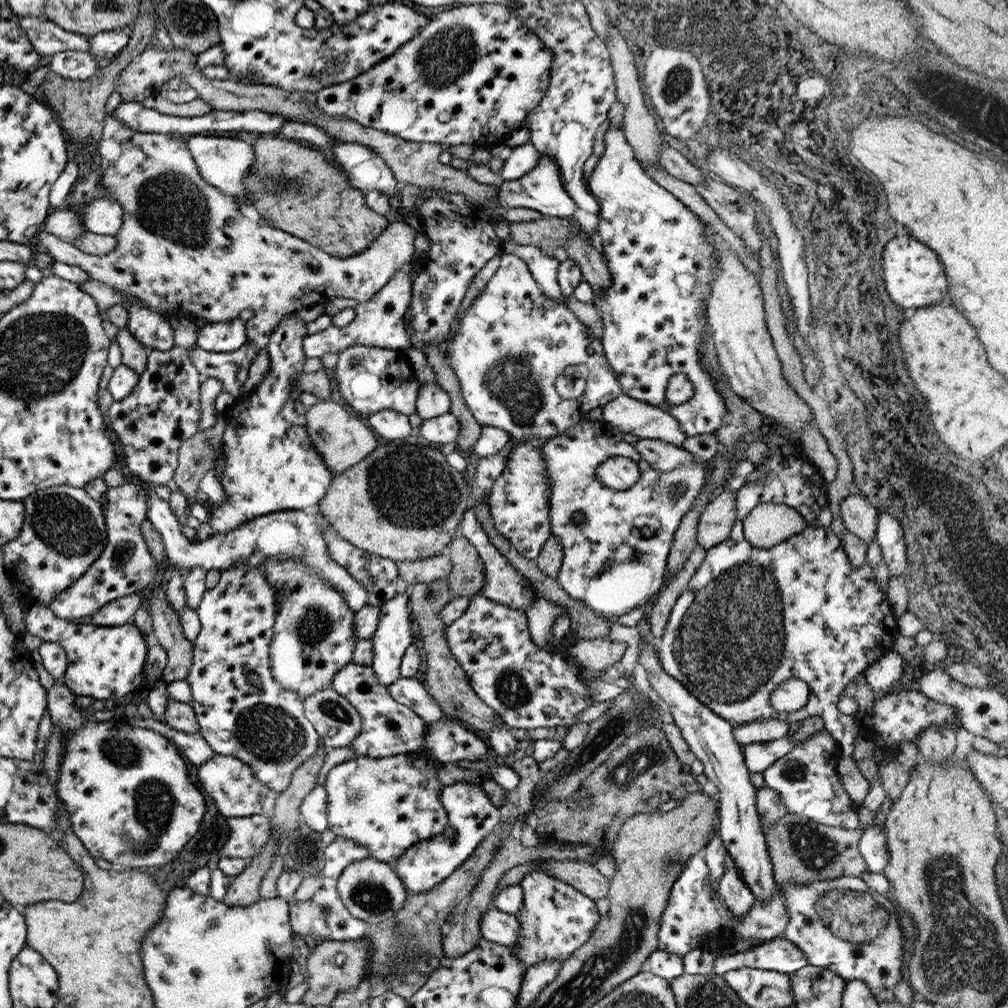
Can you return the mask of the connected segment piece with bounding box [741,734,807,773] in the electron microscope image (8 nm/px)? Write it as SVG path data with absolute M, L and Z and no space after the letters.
M788 734L777 740L743 745L741 752L748 772L763 773L775 760L787 754L793 747L797 747L797 745L803 743L805 739L807 738L794 742L792 741L792 736Z

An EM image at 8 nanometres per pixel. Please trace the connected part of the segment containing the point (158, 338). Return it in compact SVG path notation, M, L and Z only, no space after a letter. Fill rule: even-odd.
M121 293L125 300L122 306L126 306L127 318L126 328L143 348L154 349L165 352L173 346L173 329L167 320L157 310L147 307L147 304L135 296Z

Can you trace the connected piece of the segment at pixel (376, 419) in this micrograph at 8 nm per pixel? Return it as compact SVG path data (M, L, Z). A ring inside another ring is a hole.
M380 410L367 418L374 434L386 440L402 440L411 434L411 426L407 415L393 410Z

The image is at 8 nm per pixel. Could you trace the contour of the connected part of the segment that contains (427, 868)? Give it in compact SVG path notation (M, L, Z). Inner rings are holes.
M470 781L443 786L439 792L439 803L447 813L447 824L453 828L453 832L451 835L439 834L427 840L416 841L395 860L394 872L403 883L407 894L426 891L446 879L499 822L499 810L483 793L481 785Z

